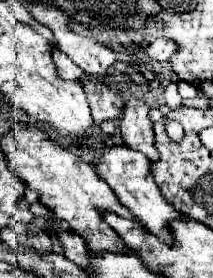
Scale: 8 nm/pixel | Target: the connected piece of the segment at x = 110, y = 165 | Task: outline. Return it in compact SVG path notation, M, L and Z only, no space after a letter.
M114 144L114 146L104 146L104 152L100 160L96 162L96 174L102 178L116 194L120 204L130 210L132 218L136 218L148 232L158 236L164 242L170 242L170 232L168 232L168 222L174 218L184 218L174 206L170 206L162 194L160 188L156 186L152 174L150 174L150 160L140 154L138 150L132 150L124 144Z

